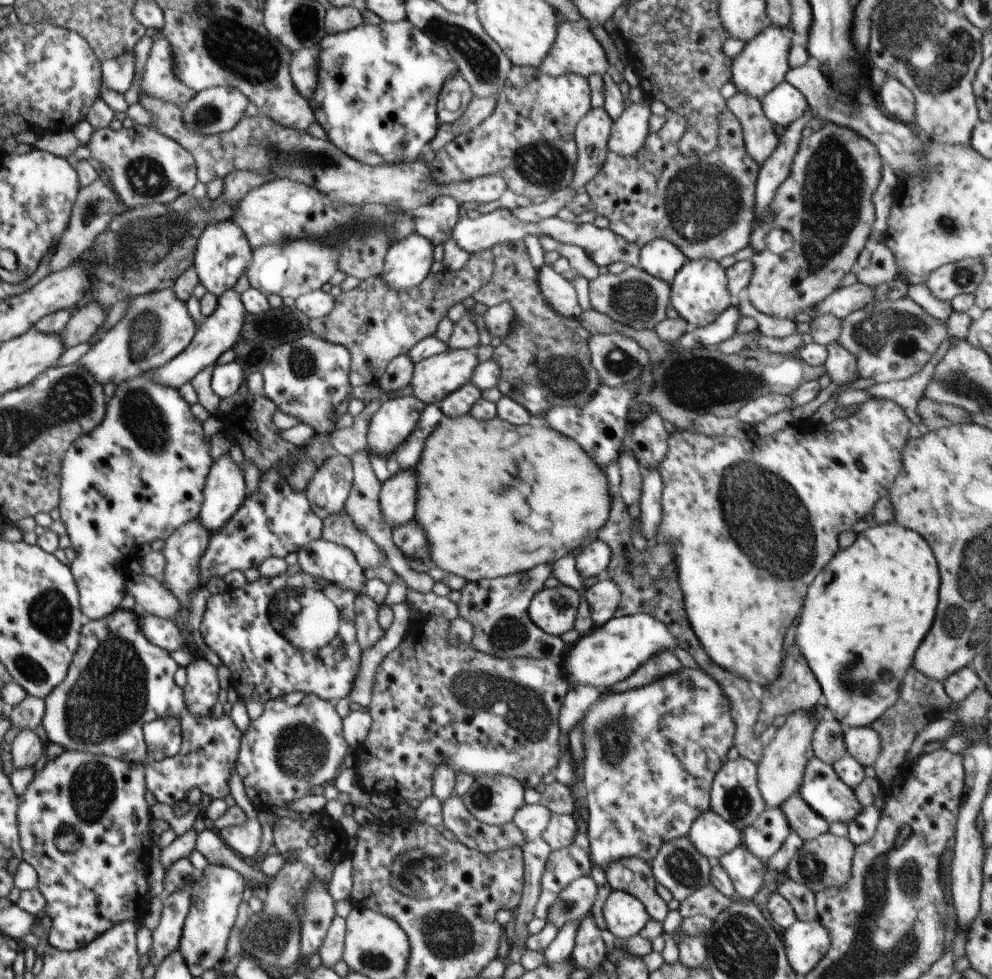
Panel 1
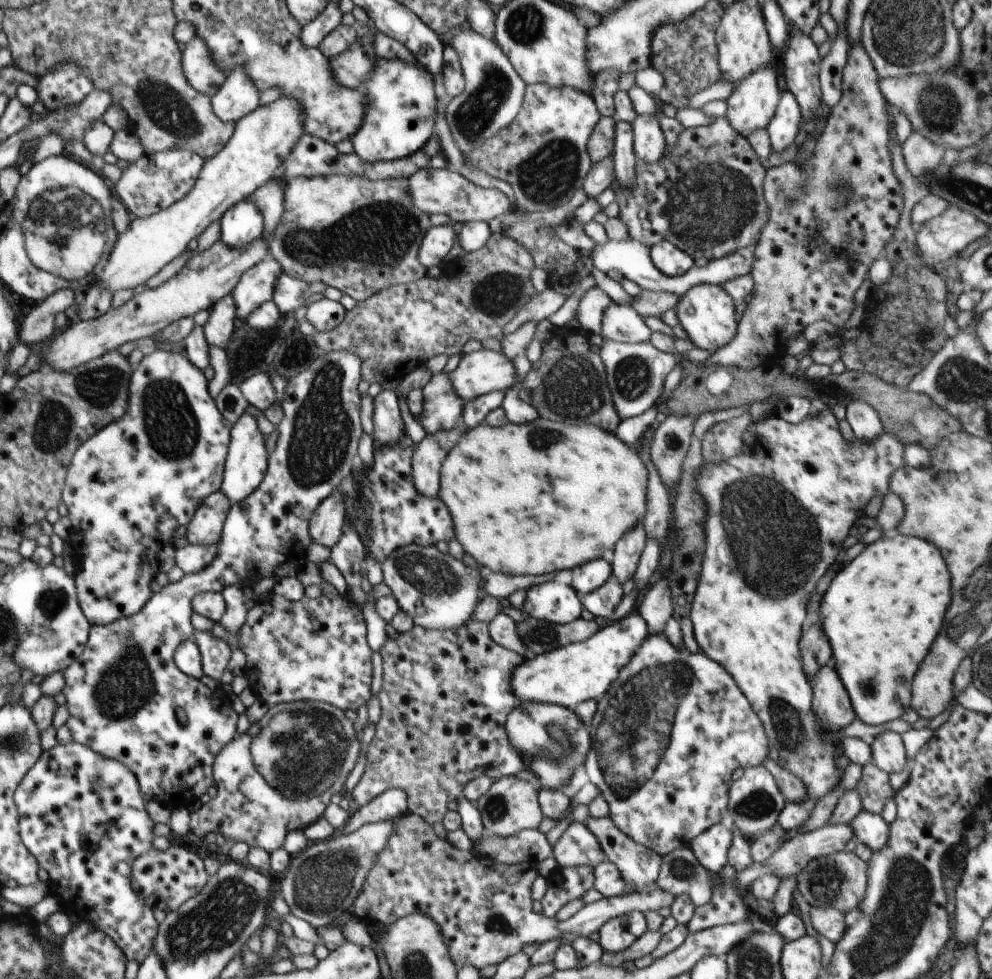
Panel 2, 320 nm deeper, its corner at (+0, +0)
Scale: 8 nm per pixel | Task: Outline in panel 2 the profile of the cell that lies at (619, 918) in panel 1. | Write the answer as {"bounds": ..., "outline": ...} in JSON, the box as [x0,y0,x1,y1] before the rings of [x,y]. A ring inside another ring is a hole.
{"bounds":[595,910,647,954],"outline":[[[634,910],[608,920],[595,935],[595,940],[603,951],[617,954],[630,948],[646,932],[647,921],[644,913]]]}

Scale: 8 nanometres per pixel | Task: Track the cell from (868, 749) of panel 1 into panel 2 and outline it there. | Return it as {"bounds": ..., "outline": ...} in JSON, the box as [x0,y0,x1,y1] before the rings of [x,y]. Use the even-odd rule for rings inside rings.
{"bounds":[870,730,907,774],"outline":[[[892,730],[878,734],[870,744],[870,752],[874,766],[888,774],[902,772],[907,764],[902,735]]]}

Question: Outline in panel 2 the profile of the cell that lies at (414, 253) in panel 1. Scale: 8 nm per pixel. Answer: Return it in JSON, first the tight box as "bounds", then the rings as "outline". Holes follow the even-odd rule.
{"bounds":[418,222,456,270],"outline":[[[452,222],[444,226],[433,226],[426,232],[418,248],[418,260],[427,270],[445,263],[444,259],[456,240],[456,232],[452,226]]]}

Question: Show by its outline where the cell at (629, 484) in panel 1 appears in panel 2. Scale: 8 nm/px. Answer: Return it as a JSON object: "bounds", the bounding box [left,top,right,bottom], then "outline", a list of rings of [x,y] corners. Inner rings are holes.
{"bounds":[611,522,646,584],"outline":[[[642,522],[628,530],[614,546],[611,570],[620,584],[635,576],[642,550],[646,546],[646,532]]]}

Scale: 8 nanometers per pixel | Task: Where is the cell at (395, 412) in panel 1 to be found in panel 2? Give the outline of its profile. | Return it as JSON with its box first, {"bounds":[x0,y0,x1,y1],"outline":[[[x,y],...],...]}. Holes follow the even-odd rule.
{"bounds":[416,372,465,434],"outline":[[[440,372],[432,375],[432,379],[422,389],[422,412],[416,421],[426,434],[454,429],[454,424],[462,416],[465,402],[454,394],[450,380],[450,373]]]}

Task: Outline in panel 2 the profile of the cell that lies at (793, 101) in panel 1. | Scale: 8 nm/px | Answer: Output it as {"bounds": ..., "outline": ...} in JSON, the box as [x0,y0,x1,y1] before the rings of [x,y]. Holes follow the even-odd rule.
{"bounds":[766,92,802,152],"outline":[[[792,92],[781,93],[778,107],[766,131],[774,152],[782,152],[796,141],[802,123],[801,109]]]}

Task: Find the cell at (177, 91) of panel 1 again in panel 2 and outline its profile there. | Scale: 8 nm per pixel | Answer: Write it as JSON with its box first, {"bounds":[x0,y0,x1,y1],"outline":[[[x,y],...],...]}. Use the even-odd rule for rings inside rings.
{"bounds":[181,37,228,97],"outline":[[[198,37],[192,38],[181,54],[182,72],[188,84],[197,92],[208,94],[210,97],[214,96],[228,75],[220,68],[216,68],[204,40]]]}

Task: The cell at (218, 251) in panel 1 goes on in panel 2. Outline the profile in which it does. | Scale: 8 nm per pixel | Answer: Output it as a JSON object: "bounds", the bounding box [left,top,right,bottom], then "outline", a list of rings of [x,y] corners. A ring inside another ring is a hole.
{"bounds":[220,200,264,248],"outline":[[[248,200],[232,206],[220,220],[220,240],[230,248],[250,246],[264,231],[262,212]]]}

